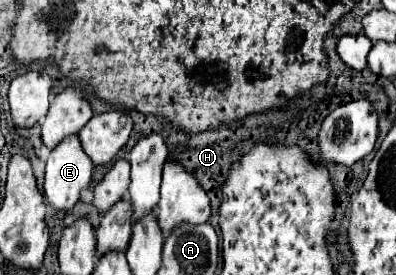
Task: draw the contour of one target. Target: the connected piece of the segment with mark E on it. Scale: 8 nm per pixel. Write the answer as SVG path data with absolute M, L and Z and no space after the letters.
M79 137L61 141L47 159L45 197L55 211L69 211L81 201L81 191L91 183L91 159L85 157Z

